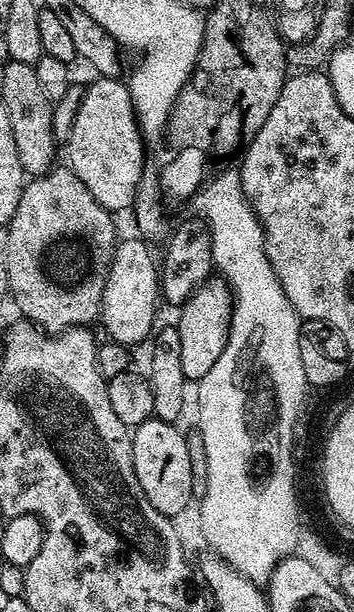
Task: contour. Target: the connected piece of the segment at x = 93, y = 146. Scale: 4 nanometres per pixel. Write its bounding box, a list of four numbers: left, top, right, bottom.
[66,76,146,212]

